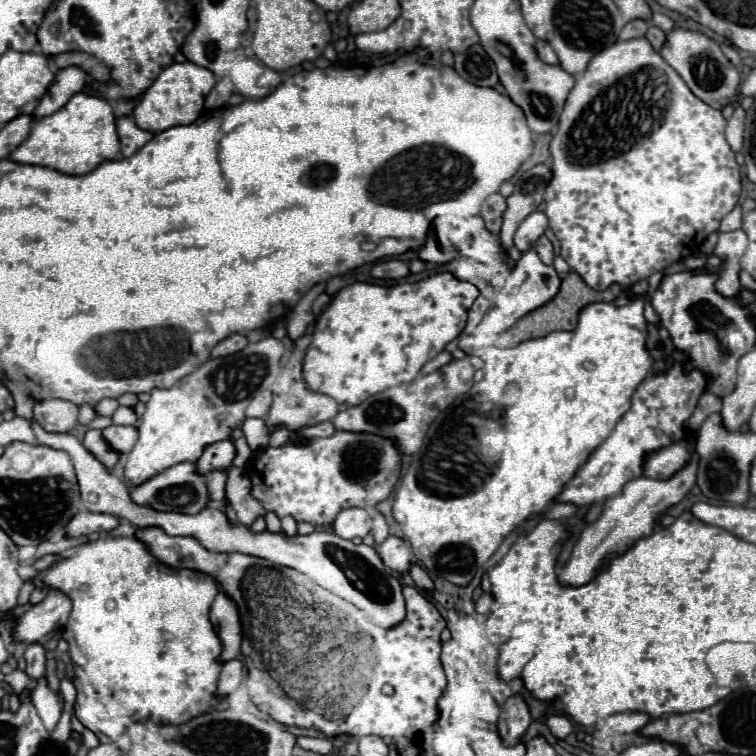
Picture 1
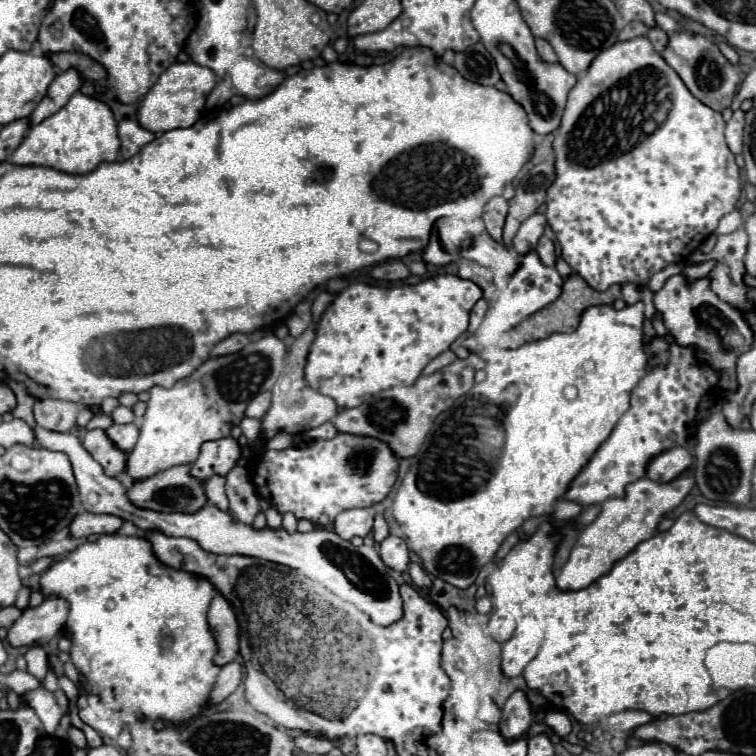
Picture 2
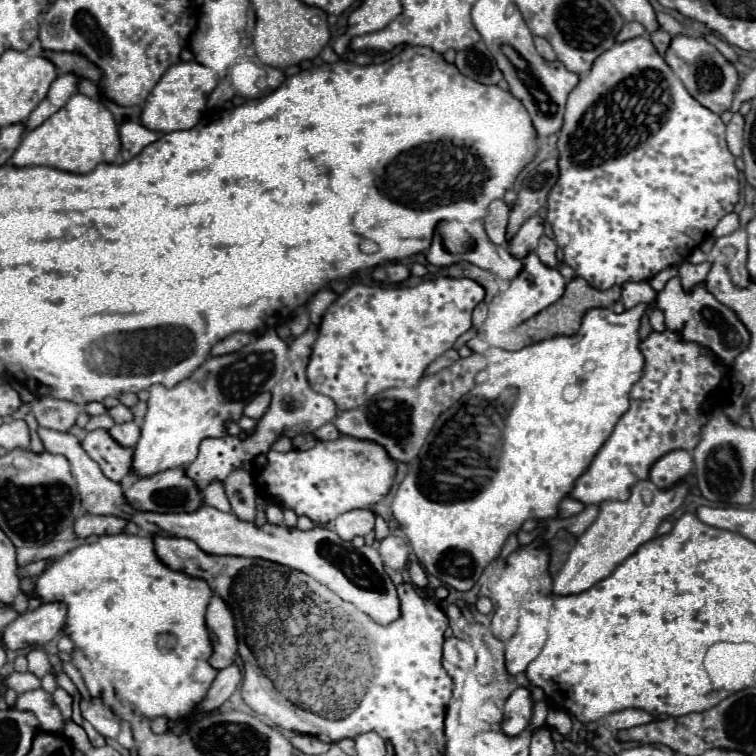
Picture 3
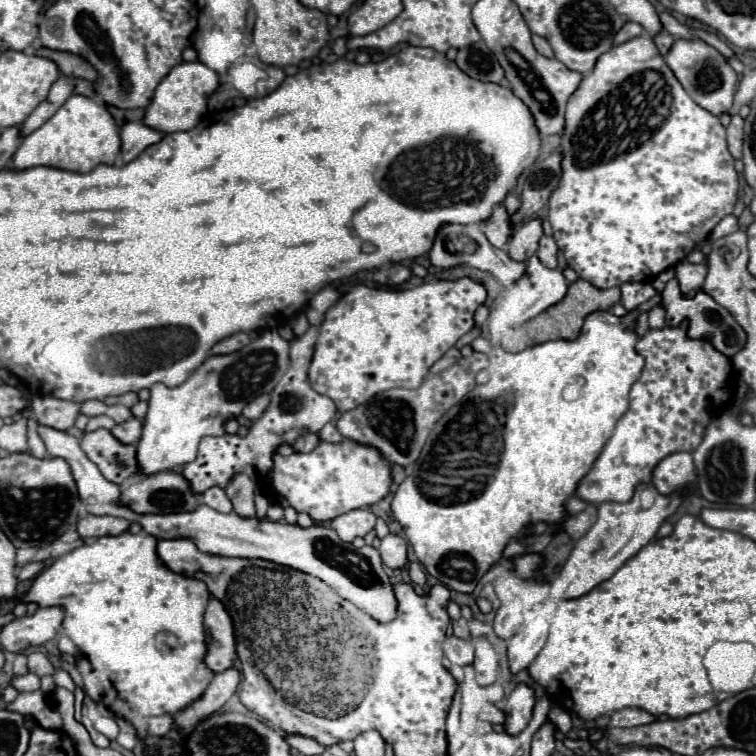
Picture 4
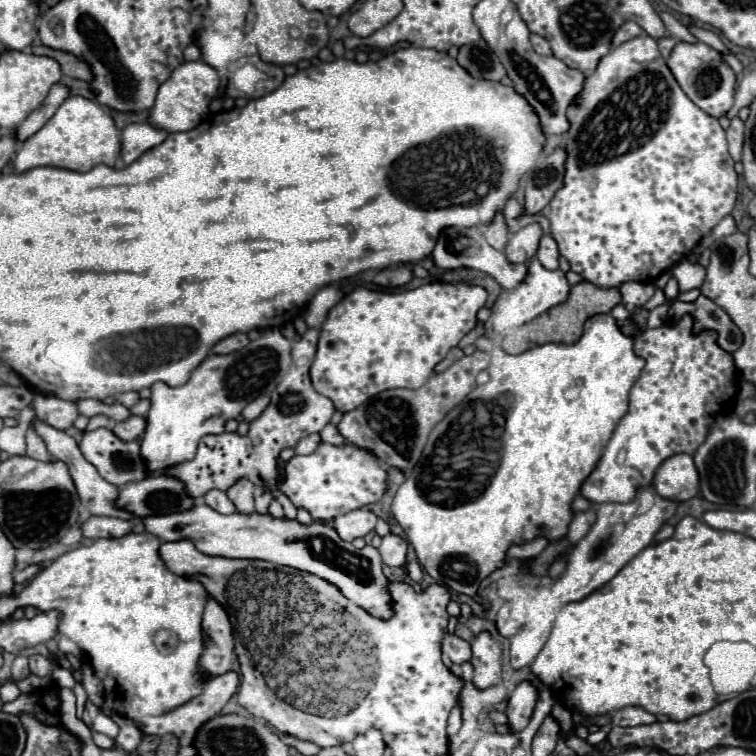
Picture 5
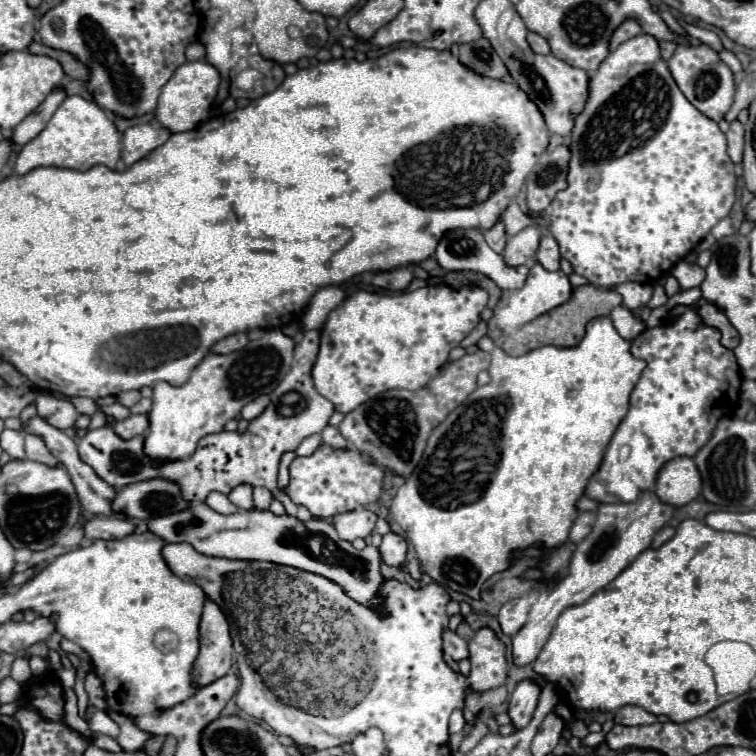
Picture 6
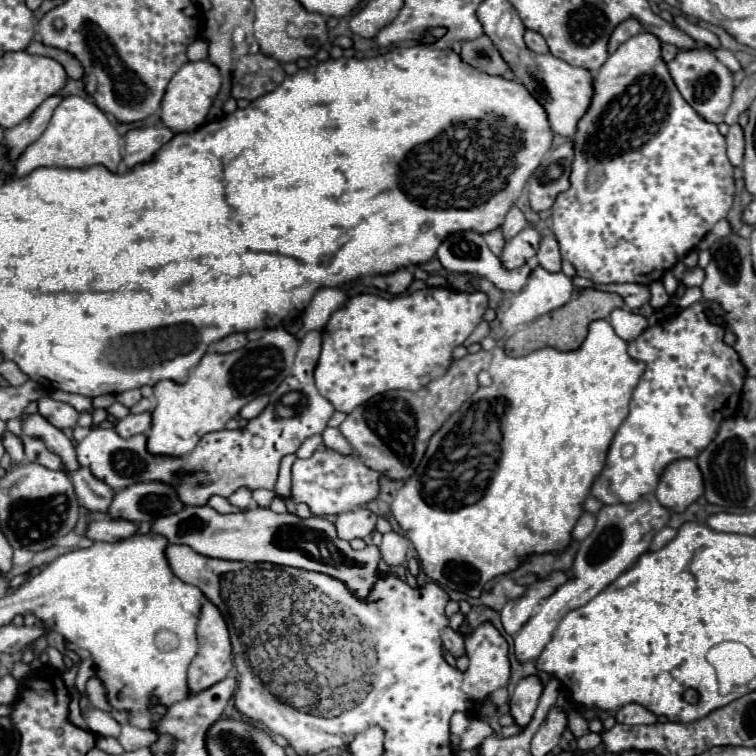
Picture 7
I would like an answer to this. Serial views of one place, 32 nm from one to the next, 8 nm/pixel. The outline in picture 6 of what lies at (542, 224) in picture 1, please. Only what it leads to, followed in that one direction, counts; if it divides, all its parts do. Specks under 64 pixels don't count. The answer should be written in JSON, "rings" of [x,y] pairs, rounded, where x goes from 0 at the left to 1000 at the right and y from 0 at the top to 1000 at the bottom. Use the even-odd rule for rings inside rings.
{"rings":[[[704,296],[704,299],[698,299],[698,302],[688,304],[683,312],[672,315],[669,328],[667,328],[667,333],[664,333],[669,349],[677,352],[677,354],[696,349],[696,344],[709,336],[712,323],[714,323],[714,312],[717,312],[714,302]]]}

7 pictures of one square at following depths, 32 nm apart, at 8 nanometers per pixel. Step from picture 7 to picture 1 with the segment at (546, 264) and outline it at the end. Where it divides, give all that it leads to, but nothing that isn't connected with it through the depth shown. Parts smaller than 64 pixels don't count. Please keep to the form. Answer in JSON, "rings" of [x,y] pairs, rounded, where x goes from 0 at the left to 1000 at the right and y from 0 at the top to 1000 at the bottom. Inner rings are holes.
{"rings":[[[714,312],[714,317],[709,320],[709,333],[720,349],[728,352],[733,347],[733,325],[722,312]]]}

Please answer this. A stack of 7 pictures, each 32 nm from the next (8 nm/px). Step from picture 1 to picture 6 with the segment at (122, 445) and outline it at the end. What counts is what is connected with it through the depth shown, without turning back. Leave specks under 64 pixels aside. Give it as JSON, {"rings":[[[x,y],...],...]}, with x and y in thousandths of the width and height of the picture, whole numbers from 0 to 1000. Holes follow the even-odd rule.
{"rings":[[[172,548],[169,553],[164,553],[164,556],[159,556],[159,558],[151,561],[151,571],[153,571],[159,579],[169,582],[169,579],[175,579],[175,577],[193,574],[193,571],[196,571],[196,563],[198,563],[196,548],[183,548],[183,550]]]}

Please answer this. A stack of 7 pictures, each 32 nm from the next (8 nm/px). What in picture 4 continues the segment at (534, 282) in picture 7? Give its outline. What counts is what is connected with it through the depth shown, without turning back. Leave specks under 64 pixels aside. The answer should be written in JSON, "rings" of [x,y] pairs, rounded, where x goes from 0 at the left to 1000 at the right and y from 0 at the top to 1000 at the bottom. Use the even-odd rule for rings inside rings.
{"rings":[[[704,339],[704,341],[698,341],[696,362],[680,378],[675,378],[667,386],[667,392],[659,394],[659,399],[653,399],[653,405],[648,407],[648,421],[646,421],[648,437],[656,439],[656,437],[672,437],[672,434],[690,431],[693,426],[709,421],[714,413],[720,413],[728,405],[733,405],[741,397],[746,397],[749,386],[751,386],[751,373],[749,373],[743,357],[741,354],[735,354],[735,357],[720,354],[714,349],[712,339]]]}

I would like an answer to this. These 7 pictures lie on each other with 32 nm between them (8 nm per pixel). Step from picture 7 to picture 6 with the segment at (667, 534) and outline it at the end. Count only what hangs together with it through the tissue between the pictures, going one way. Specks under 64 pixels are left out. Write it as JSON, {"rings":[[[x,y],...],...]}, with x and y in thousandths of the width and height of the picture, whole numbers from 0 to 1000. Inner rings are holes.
{"rings":[[[878,696],[868,709],[865,709],[865,714],[862,714],[862,725],[873,725],[878,717],[884,717],[889,709],[892,709],[892,698],[889,696]]]}

